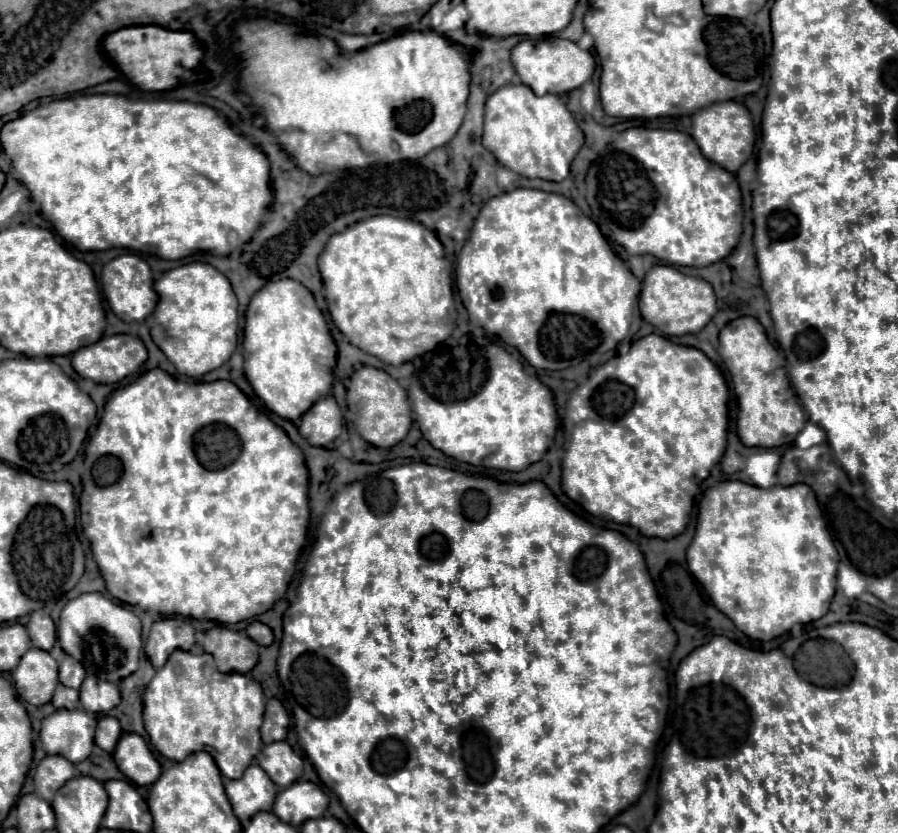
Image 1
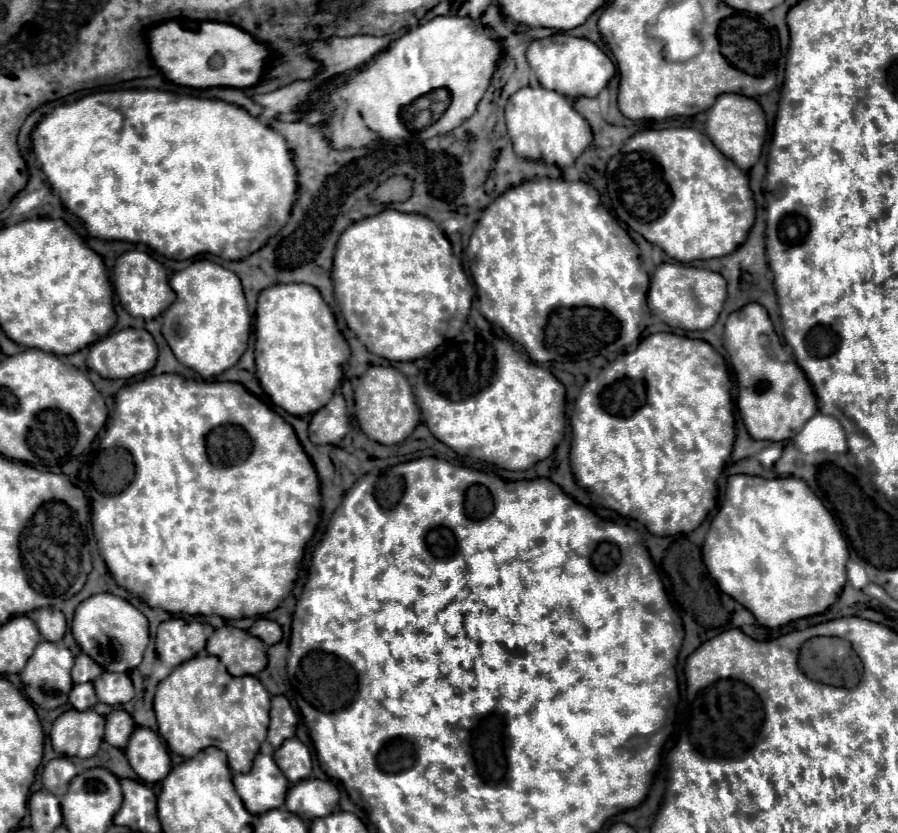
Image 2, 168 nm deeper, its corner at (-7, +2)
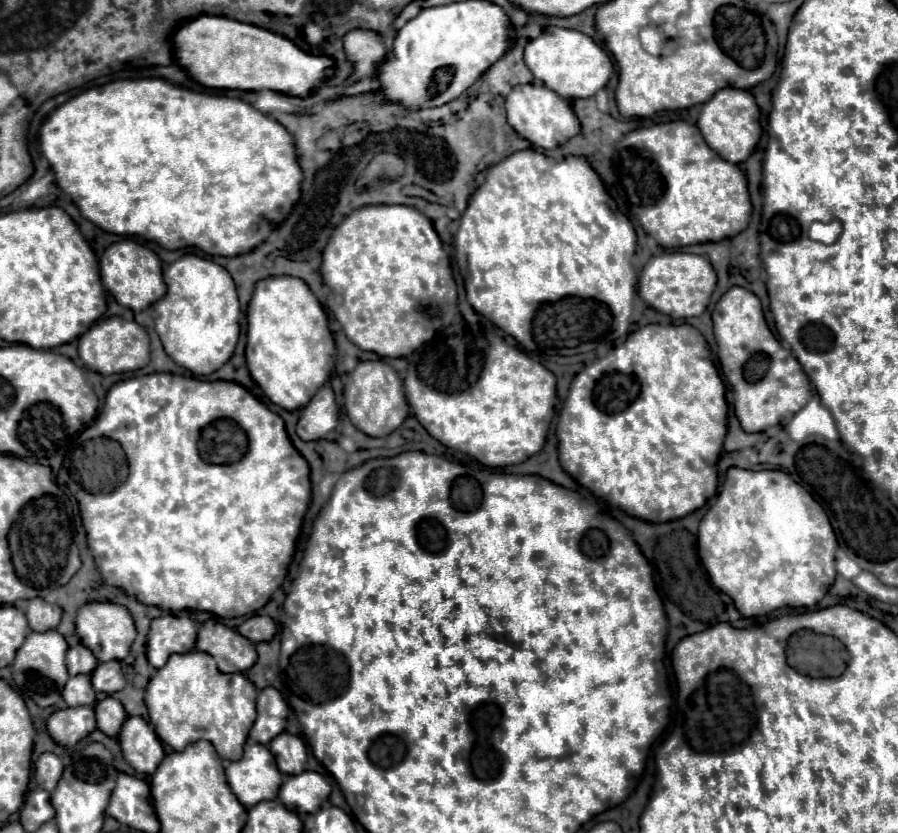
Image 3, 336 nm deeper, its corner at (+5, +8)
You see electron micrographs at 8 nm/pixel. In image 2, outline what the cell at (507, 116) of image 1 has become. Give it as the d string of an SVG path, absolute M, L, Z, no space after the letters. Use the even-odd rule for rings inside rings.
M524 86L514 92L508 98L504 116L508 136L514 144L514 152L520 158L544 162L546 156L550 160L546 164L554 164L558 168L570 167L592 142L588 122L574 110L569 99L542 86Z

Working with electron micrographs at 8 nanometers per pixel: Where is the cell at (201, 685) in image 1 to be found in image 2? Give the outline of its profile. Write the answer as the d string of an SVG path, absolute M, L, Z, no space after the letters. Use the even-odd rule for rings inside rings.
M200 654L176 666L174 672L158 684L154 696L154 712L158 718L158 732L172 752L192 758L196 756L196 752L216 746L226 752L232 772L248 772L252 768L252 760L256 758L260 744L266 740L270 694L266 692L258 678L254 676L234 678L226 672L224 664L216 656Z

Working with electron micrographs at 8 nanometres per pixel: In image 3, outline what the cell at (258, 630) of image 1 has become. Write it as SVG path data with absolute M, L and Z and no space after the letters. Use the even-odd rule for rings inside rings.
M250 616L248 620L244 620L238 626L238 632L256 644L256 642L272 640L272 636L276 632L276 624L270 616Z

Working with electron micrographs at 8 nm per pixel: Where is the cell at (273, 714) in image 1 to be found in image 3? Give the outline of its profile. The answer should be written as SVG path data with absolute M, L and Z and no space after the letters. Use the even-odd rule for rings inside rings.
M264 688L258 694L258 718L250 730L250 740L268 744L276 734L284 732L290 708L276 688Z

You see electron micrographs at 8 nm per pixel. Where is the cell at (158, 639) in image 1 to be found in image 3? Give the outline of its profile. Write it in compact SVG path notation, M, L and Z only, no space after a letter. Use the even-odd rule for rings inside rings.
M160 616L152 620L148 632L148 662L162 668L170 654L190 652L196 644L196 624L188 616Z

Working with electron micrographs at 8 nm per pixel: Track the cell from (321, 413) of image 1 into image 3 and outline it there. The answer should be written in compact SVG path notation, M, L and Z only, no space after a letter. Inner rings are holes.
M324 384L312 402L302 410L302 416L296 426L296 434L302 440L320 440L336 428L338 406L330 384Z

